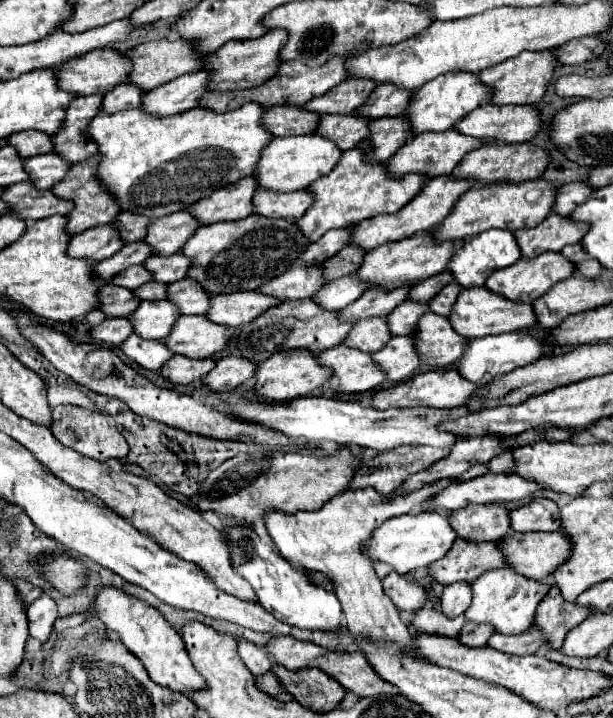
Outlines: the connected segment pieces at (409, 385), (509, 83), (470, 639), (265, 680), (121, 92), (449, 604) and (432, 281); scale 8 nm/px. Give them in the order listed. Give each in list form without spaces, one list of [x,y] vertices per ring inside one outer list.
[[[427,371],[419,373],[417,377],[411,377],[407,381],[401,381],[399,385],[387,387],[383,391],[375,393],[373,407],[375,409],[387,409],[387,407],[439,407],[439,409],[453,409],[467,403],[471,393],[479,389],[477,383],[467,381],[465,377],[459,377],[459,371]]]
[[[555,49],[535,51],[535,53],[523,51],[517,57],[511,57],[511,59],[503,61],[503,63],[499,63],[495,67],[483,69],[479,73],[479,77],[483,79],[485,85],[493,87],[491,103],[497,103],[497,105],[509,105],[509,103],[511,105],[533,105],[545,95],[547,85],[553,79],[557,67],[559,67],[559,59],[557,59]]]
[[[467,621],[461,629],[461,635],[459,635],[459,641],[463,641],[465,645],[469,647],[485,647],[489,637],[493,635],[495,631],[491,629],[491,625],[475,625],[471,621]]]
[[[265,673],[263,677],[255,677],[255,685],[257,689],[261,689],[263,693],[267,693],[269,697],[275,697],[277,701],[291,701],[293,697],[287,695],[287,691],[279,685],[277,677],[273,673]]]
[[[121,83],[113,91],[105,93],[101,111],[115,113],[115,111],[123,111],[123,109],[135,109],[135,107],[139,107],[143,103],[143,97],[145,97],[145,93],[137,85]]]
[[[457,581],[453,585],[447,585],[441,595],[441,611],[447,617],[457,617],[467,611],[471,605],[471,583]]]
[[[443,271],[439,275],[427,277],[423,281],[419,281],[411,291],[409,291],[409,299],[413,301],[431,301],[431,297],[435,297],[447,283],[455,281],[455,277],[451,277],[449,271]]]

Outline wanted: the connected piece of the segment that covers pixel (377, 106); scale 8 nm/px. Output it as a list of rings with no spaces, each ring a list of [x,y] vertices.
[[[377,85],[377,89],[371,93],[365,105],[361,105],[355,113],[369,117],[369,119],[379,119],[383,115],[395,117],[403,115],[407,105],[411,103],[411,89],[395,89],[395,85]]]

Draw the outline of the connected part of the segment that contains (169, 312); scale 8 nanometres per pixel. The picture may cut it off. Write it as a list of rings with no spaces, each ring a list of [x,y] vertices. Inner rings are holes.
[[[141,301],[135,313],[129,315],[133,329],[143,339],[167,339],[175,321],[179,319],[179,309],[171,301]]]

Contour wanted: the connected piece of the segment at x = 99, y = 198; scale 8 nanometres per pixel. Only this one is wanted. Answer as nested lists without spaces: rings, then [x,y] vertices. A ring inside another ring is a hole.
[[[95,155],[83,163],[73,163],[73,167],[65,175],[65,179],[53,187],[57,197],[75,201],[75,209],[67,215],[69,217],[67,233],[71,233],[71,235],[77,235],[77,233],[97,227],[97,225],[113,223],[115,217],[119,215],[119,207],[115,207],[115,201],[111,201],[111,193],[103,191],[103,185],[99,185],[99,181],[95,181],[95,165],[99,165],[99,155]]]

